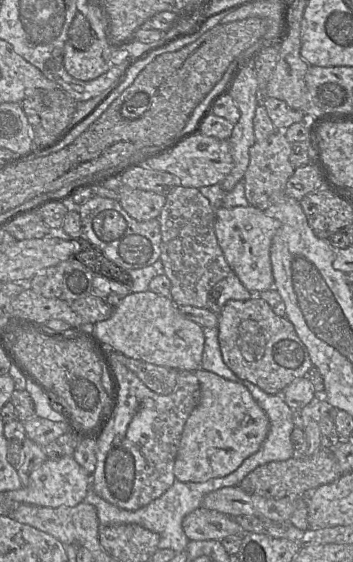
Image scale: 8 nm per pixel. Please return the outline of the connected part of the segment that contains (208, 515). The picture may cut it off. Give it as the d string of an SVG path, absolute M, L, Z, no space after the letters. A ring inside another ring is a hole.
M203 507L186 515L182 521L182 528L190 541L221 541L231 535L244 537L247 533L233 518Z

